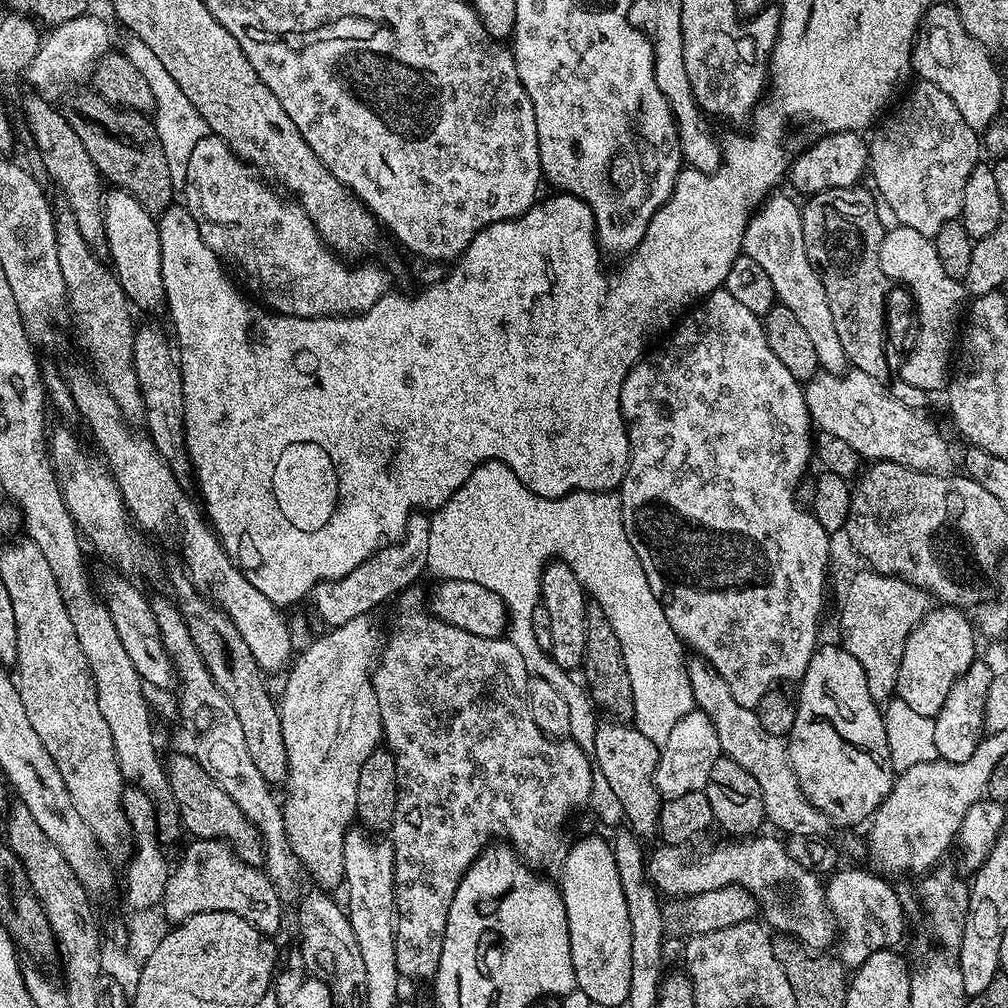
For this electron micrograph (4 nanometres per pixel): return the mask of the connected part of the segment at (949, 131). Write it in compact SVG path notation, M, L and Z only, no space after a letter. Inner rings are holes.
M927 82L917 85L900 105L895 105L896 112L889 111L871 133L870 175L890 202L900 226L934 238L946 222L959 217L966 178L982 160L982 140L966 126L958 106L938 86Z

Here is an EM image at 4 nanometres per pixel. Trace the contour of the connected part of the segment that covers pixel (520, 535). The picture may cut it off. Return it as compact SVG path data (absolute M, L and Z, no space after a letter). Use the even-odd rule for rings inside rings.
M486 460L473 470L470 478L462 482L460 489L441 508L431 513L427 571L434 572L440 580L478 582L478 586L494 590L494 594L498 594L498 598L502 598L508 607L511 616L510 639L514 646L518 646L518 654L522 654L522 662L526 662L529 677L551 681L557 679L556 663L545 649L539 646L528 648L528 644L530 645L530 618L542 604L540 579L544 565L553 558L568 564L570 570L578 574L578 582L582 582L584 591L600 604L607 618L610 618L610 623L618 634L626 671L630 676L634 726L646 734L650 742L658 746L664 745L666 738L670 738L670 730L674 730L675 724L694 708L686 655L684 656L686 648L670 626L659 596L650 590L646 570L642 570L642 562L634 546L630 546L620 509L620 497L615 491L572 492L568 496L559 496L557 500L542 498L529 490L510 466L500 460Z

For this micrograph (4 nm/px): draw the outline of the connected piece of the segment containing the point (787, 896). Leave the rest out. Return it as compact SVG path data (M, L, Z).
M764 835L729 839L729 844L716 844L700 857L691 856L684 852L688 850L680 846L660 846L653 856L651 853L647 857L648 878L657 893L668 898L697 896L706 890L736 884L755 898L762 909L763 923L769 929L793 936L813 950L831 949L828 947L831 944L833 947L838 929L828 910L825 881L817 873L798 866L798 862L790 858L783 839L775 840L772 836Z

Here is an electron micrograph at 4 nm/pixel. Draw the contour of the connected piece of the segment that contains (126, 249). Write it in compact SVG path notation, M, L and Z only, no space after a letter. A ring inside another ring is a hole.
M112 190L105 195L104 198L104 225L106 226L106 238L108 239L108 251L107 255L109 257L112 256L112 260L110 259L111 267L114 269L116 277L118 278L118 282L122 286L122 290L128 295L129 301L137 309L145 308L148 312L156 312L159 308L163 309L166 304L166 299L164 296L164 279L162 278L162 250L160 249L160 225L154 219L153 213L147 212L147 210L140 205L139 200L136 197L131 196L129 192L125 192L123 190Z

